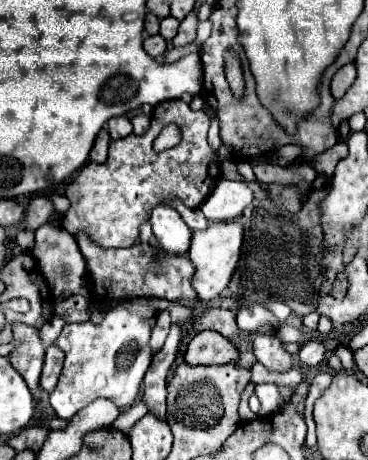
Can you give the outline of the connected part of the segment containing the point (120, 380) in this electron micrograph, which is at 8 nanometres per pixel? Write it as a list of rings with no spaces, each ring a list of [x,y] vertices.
[[[147,300],[109,310],[97,326],[91,322],[63,326],[55,344],[65,352],[65,366],[55,390],[49,395],[57,417],[70,419],[95,398],[111,398],[119,408],[133,406],[153,358],[149,336],[157,318],[155,308],[143,302]]]

